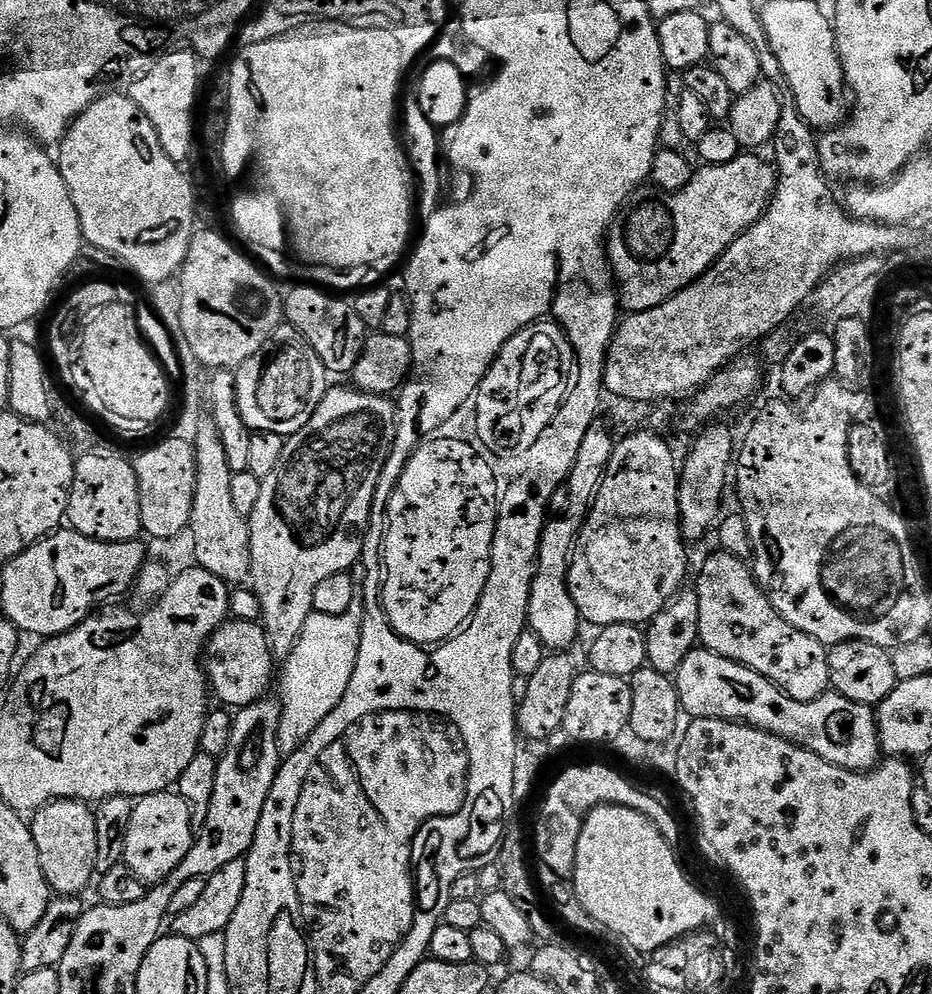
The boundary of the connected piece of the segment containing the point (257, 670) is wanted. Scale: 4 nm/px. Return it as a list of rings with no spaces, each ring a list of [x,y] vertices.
[[[229,619],[208,640],[202,663],[211,695],[215,699],[217,696],[224,703],[221,705],[232,710],[239,710],[265,699],[269,695],[268,687],[271,684],[273,687],[274,684],[274,657],[268,645],[268,635],[259,623]]]

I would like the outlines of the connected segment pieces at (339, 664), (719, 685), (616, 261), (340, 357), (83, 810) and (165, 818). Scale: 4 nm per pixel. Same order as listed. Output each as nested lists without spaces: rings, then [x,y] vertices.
[[[356,566],[350,575],[354,580],[354,602],[350,602],[346,614],[318,614],[312,611],[298,634],[294,650],[283,661],[284,673],[279,673],[280,721],[278,722],[278,746],[281,757],[294,755],[299,748],[322,726],[322,722],[342,702],[346,686],[354,674],[358,662],[360,631],[364,625],[364,569]]]
[[[703,646],[693,648],[690,654],[686,654],[686,658],[682,658],[682,666],[678,666],[674,674],[674,681],[680,699],[681,713],[692,720],[735,720],[738,724],[749,724],[751,728],[774,734],[786,742],[818,754],[818,758],[834,766],[851,772],[870,772],[881,763],[882,753],[878,742],[873,705],[850,702],[850,698],[839,696],[837,692],[831,690],[810,702],[798,702],[786,695],[779,686],[772,684],[762,674],[730,658],[722,658]]]
[[[741,154],[734,158],[733,161],[726,162],[725,164],[709,164],[699,170],[693,171],[688,185],[677,192],[662,192],[655,186],[641,187],[640,191],[635,192],[631,200],[620,209],[620,214],[617,216],[615,224],[612,225],[611,232],[609,232],[606,237],[606,255],[608,257],[608,263],[612,265],[612,274],[615,283],[618,285],[618,295],[621,305],[623,305],[629,313],[650,310],[654,306],[666,302],[670,297],[674,294],[678,294],[686,286],[693,284],[751,224],[758,222],[764,217],[764,211],[768,209],[768,204],[772,200],[774,193],[776,193],[777,174],[775,167],[773,167],[769,161],[767,164],[766,161],[759,160],[756,156],[759,155]]]
[[[316,286],[300,287],[304,288],[296,288],[284,296],[284,314],[287,323],[298,329],[302,338],[306,338],[306,342],[310,342],[314,354],[322,358],[329,373],[351,373],[353,366],[358,362],[360,352],[364,349],[366,329],[362,318],[358,318],[355,307],[349,301],[347,304],[346,301],[336,297],[339,295],[329,294]]]
[[[52,800],[45,808],[36,809],[30,827],[48,887],[57,897],[79,897],[80,892],[87,890],[92,876],[94,880],[97,875],[98,826],[95,811],[83,800]]]
[[[169,790],[141,796],[132,806],[123,863],[138,874],[145,886],[158,884],[172,873],[186,854],[190,854],[193,839],[192,807],[179,794]]]

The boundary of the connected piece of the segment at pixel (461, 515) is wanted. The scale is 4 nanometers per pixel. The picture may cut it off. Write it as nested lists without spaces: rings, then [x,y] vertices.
[[[428,438],[421,443],[420,447],[408,457],[406,466],[402,470],[402,478],[396,483],[395,490],[391,494],[390,502],[388,503],[388,524],[387,530],[384,533],[384,575],[382,578],[381,585],[381,596],[383,598],[384,613],[387,615],[388,621],[391,622],[392,628],[398,633],[399,636],[406,638],[408,641],[412,641],[415,644],[421,646],[435,646],[439,643],[451,639],[452,636],[456,635],[461,628],[465,627],[468,621],[471,619],[473,610],[477,608],[478,602],[481,600],[482,592],[485,589],[486,581],[490,576],[490,566],[492,565],[492,550],[493,550],[493,538],[494,530],[492,524],[494,524],[494,478],[492,476],[470,476],[470,460],[474,458],[474,453],[477,449],[473,445],[468,445],[464,440],[436,440],[440,438]]]

